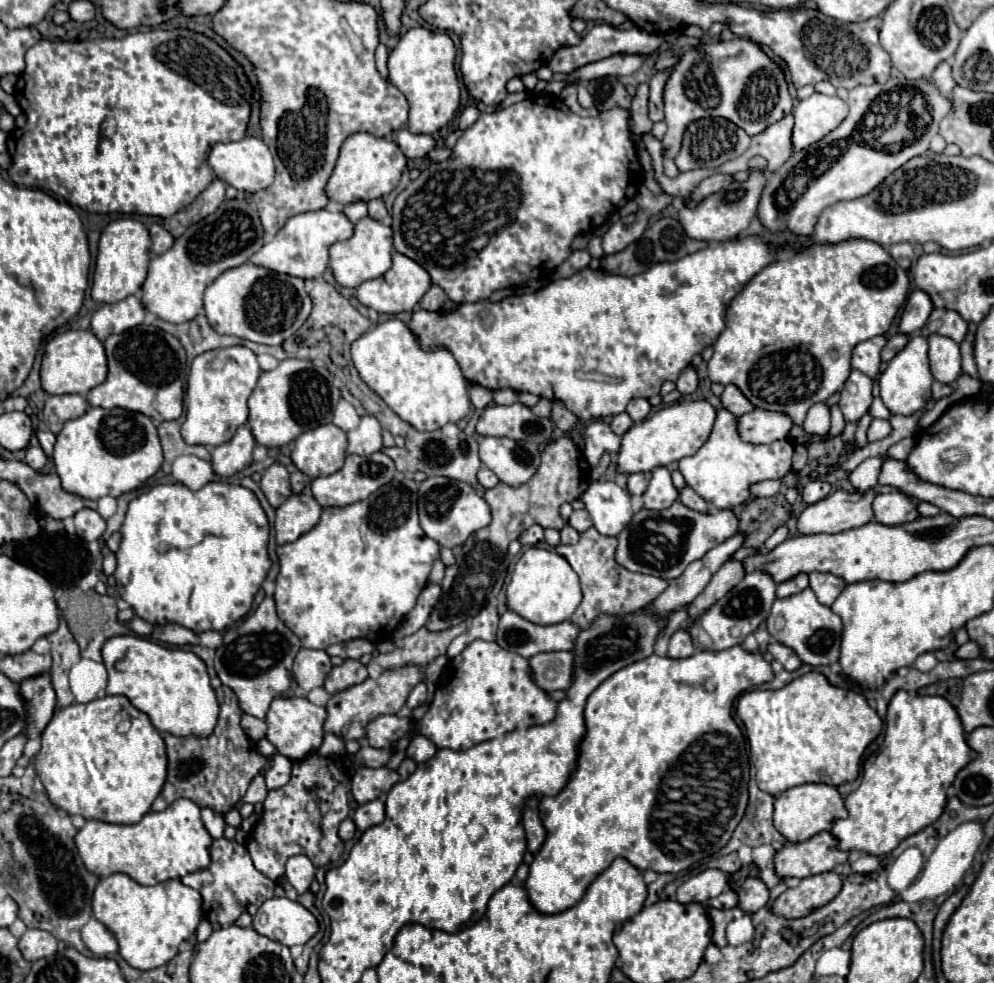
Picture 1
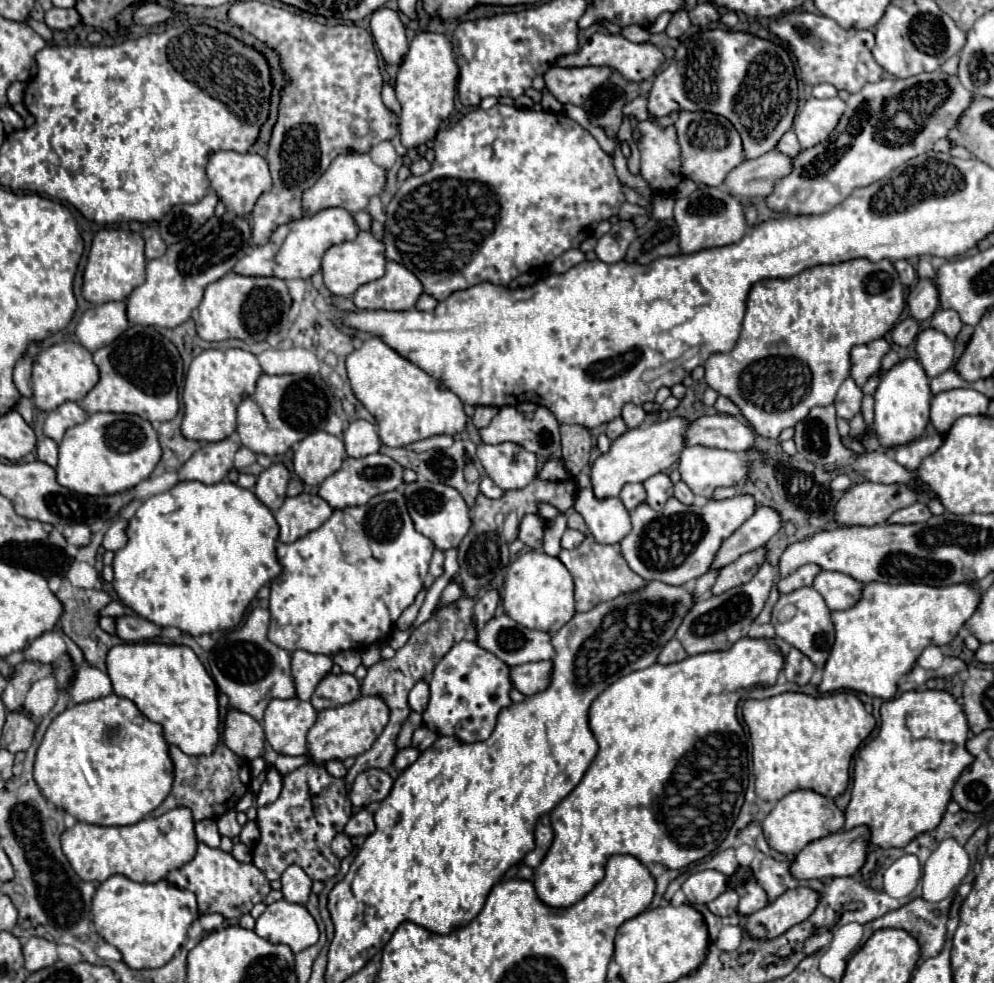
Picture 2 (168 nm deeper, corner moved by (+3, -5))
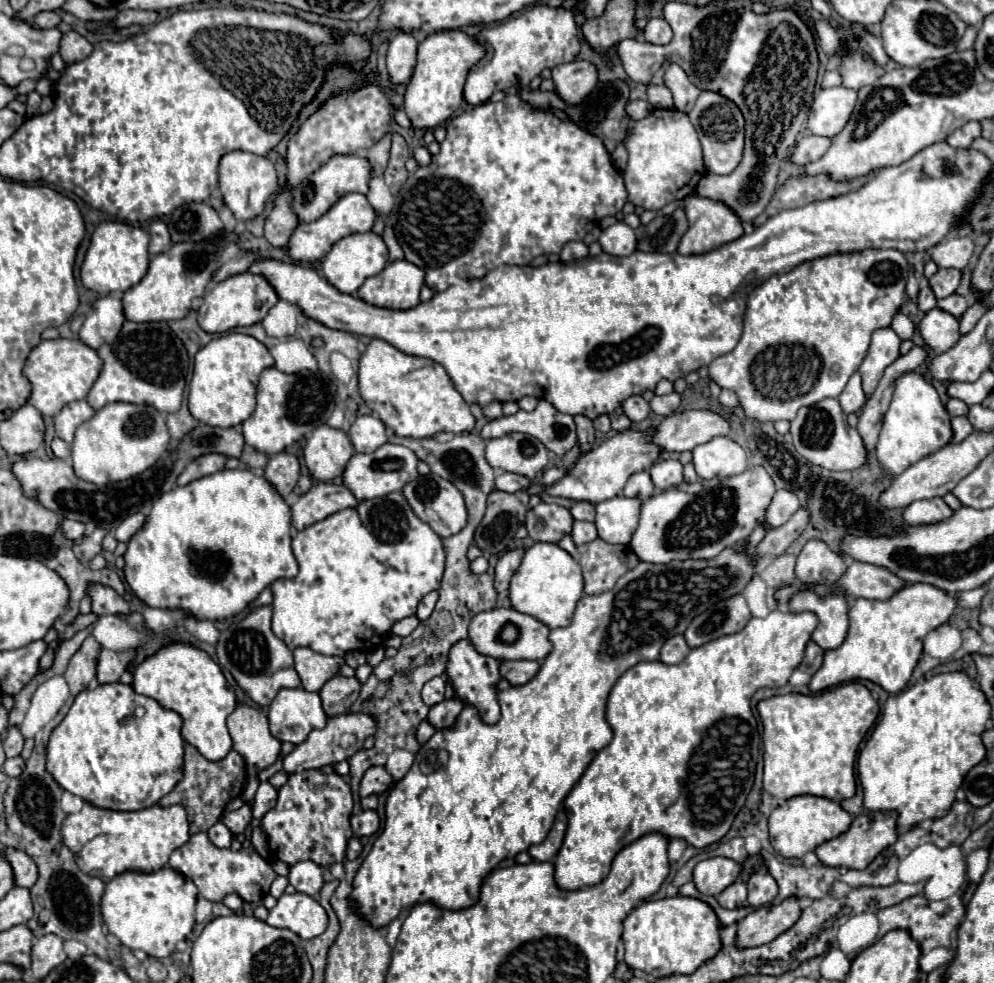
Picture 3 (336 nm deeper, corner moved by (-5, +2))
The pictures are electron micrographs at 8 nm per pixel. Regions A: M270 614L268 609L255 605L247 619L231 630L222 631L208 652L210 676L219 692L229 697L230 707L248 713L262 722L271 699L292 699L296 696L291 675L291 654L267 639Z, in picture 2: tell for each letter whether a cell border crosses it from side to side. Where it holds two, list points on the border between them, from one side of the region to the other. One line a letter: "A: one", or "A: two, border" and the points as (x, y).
A: one

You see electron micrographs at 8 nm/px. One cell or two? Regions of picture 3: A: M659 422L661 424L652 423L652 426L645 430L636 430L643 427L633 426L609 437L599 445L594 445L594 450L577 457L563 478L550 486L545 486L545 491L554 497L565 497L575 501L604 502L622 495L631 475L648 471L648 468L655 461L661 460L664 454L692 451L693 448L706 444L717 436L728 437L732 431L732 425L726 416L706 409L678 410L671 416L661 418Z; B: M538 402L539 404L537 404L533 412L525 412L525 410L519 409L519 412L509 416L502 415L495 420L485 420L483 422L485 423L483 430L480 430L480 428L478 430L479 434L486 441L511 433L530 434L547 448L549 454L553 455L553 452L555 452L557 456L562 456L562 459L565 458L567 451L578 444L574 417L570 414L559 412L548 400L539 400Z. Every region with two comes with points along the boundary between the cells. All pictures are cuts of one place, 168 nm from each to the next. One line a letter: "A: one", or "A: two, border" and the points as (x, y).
A: two, border (655, 424), (655, 433), (652, 439), (664, 453)
B: one

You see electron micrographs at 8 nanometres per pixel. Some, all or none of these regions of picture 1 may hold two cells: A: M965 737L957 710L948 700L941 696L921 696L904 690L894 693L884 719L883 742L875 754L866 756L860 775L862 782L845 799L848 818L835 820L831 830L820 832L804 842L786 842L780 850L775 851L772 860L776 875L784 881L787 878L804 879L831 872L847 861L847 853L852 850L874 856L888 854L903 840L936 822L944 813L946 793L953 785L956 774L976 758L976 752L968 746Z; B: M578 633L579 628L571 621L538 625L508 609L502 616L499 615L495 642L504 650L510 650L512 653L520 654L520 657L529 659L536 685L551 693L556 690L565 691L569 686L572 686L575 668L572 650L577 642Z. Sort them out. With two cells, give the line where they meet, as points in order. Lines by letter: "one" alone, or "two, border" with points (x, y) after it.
A: two, border (829, 831), (836, 841), (837, 847), (846, 853)
B: two, border (571, 651), (546, 651), (536, 653), (528, 658)

